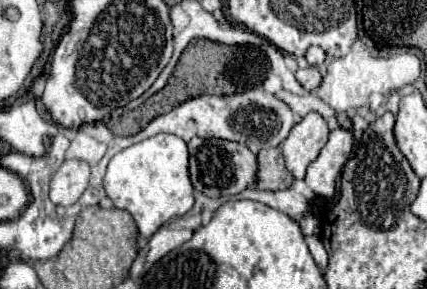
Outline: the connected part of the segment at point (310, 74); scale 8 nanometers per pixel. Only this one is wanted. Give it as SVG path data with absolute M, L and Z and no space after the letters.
M317 67L297 69L295 77L297 77L297 81L299 81L307 91L315 91L315 89L321 85L321 73L317 71Z

